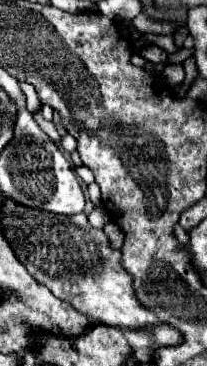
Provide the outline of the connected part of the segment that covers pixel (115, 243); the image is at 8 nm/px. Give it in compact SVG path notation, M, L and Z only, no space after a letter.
M109 223L109 225L105 227L105 233L111 237L111 247L121 249L121 245L123 245L123 231L121 231L115 223Z

